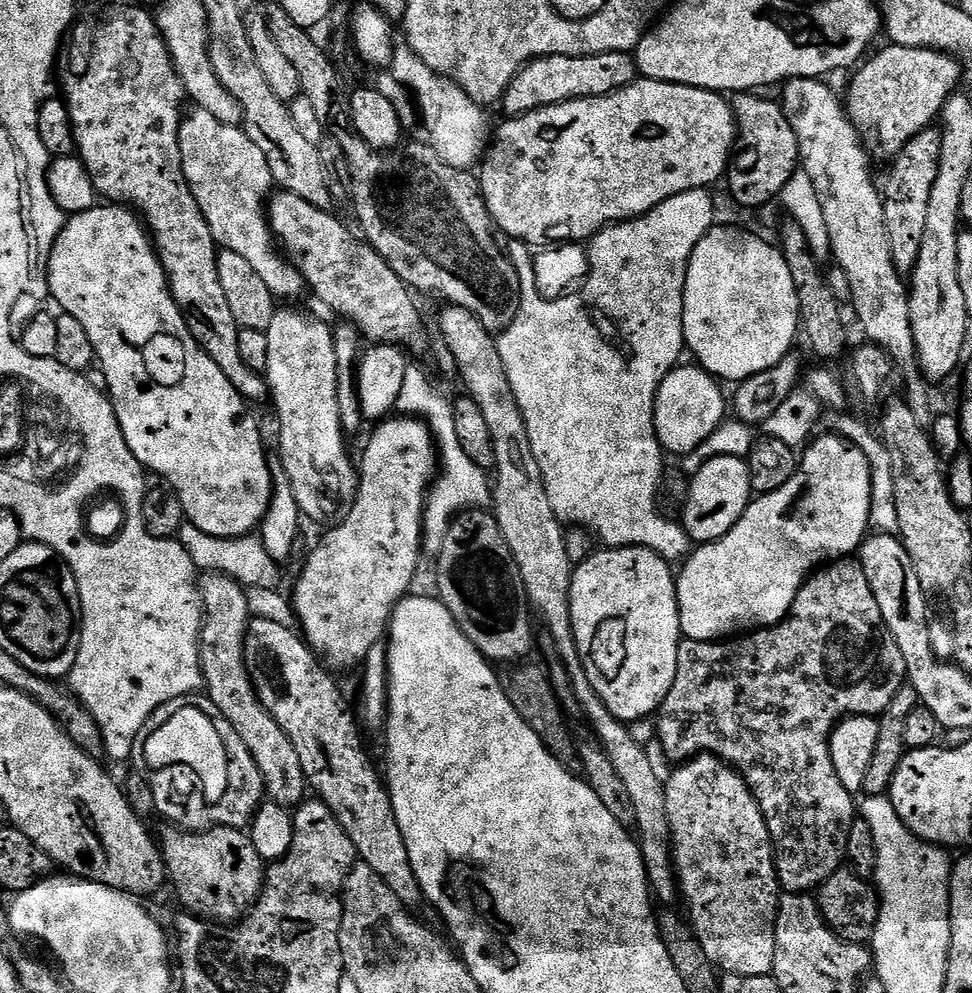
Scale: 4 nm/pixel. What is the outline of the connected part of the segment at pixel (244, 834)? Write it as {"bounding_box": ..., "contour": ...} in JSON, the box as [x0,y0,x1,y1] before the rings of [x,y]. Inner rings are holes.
{"bounding_box":[158,826,266,922],"contour":[[[168,826],[158,836],[158,846],[162,851],[167,879],[176,887],[176,896],[185,913],[213,922],[236,922],[255,904],[264,889],[266,861],[254,850],[254,842],[247,831],[238,828],[205,827],[203,830],[185,830]]]}

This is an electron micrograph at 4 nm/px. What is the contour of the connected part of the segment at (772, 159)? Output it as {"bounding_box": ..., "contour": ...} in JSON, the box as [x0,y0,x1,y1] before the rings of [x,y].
{"bounding_box":[726,92,801,208],"contour":[[[737,92],[731,97],[732,112],[736,115],[736,147],[732,153],[732,159],[728,165],[726,181],[728,180],[728,192],[744,208],[760,208],[763,204],[775,201],[786,182],[801,167],[798,138],[795,137],[793,126],[786,118],[783,107],[772,100],[763,100],[763,95]]]}

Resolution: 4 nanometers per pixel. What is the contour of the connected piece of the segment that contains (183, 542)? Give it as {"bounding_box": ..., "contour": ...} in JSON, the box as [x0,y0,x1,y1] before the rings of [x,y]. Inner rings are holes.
{"bounding_box":[178,522,281,590],"contour":[[[185,522],[180,527],[178,539],[180,545],[190,554],[196,569],[201,573],[217,572],[223,576],[229,576],[243,584],[248,590],[251,588],[279,589],[281,587],[281,565],[274,558],[270,558],[264,541],[260,539],[259,535],[211,536],[198,530],[198,526]]]}

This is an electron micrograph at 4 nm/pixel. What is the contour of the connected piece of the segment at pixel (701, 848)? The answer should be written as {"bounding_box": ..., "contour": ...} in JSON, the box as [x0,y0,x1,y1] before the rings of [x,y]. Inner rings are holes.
{"bounding_box":[664,756,782,976],"contour":[[[693,756],[691,760],[681,763],[668,779],[664,786],[666,794],[666,814],[670,822],[670,834],[672,835],[672,864],[676,868],[676,883],[678,885],[678,896],[688,907],[686,919],[692,925],[692,932],[697,942],[702,946],[706,958],[711,962],[713,968],[724,974],[738,974],[739,976],[771,976],[774,966],[774,946],[776,945],[776,915],[780,905],[782,889],[780,881],[776,879],[776,858],[770,838],[770,830],[766,826],[766,818],[758,806],[748,784],[740,777],[740,773],[729,764],[719,760],[716,756]]]}

